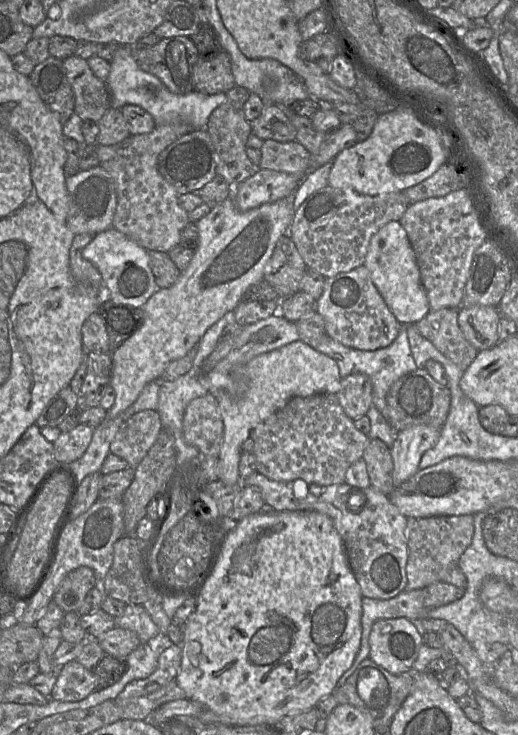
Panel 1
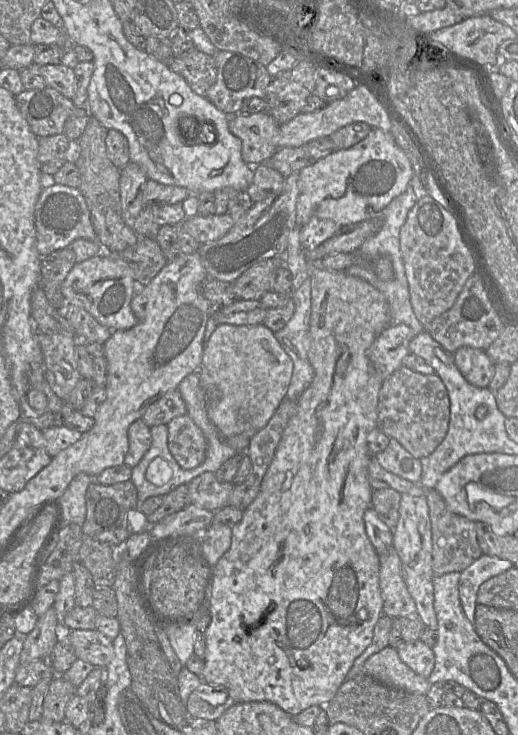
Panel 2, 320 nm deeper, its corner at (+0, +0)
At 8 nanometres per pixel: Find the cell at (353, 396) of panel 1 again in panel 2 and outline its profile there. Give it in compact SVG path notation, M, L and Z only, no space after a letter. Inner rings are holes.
M406 324L389 325L370 346L368 358L383 381L402 366L403 359L410 353L409 343L415 336L413 330Z

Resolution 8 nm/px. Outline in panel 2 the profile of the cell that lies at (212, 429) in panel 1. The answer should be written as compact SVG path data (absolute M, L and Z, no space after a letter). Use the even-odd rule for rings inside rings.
M188 414L173 418L168 427L168 449L181 468L191 470L206 458L207 442Z

